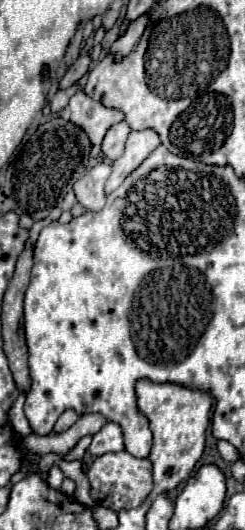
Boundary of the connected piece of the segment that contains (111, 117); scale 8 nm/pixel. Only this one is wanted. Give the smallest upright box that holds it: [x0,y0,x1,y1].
[69,91,123,149]

